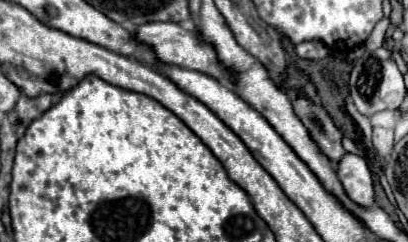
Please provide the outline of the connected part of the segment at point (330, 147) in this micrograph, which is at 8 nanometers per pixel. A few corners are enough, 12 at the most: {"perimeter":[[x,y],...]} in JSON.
{"perimeter":[[293,98],[311,138],[337,164],[343,134],[321,106]]}

